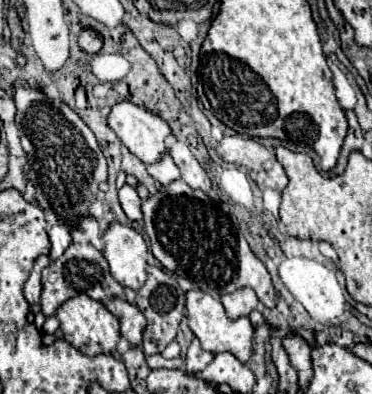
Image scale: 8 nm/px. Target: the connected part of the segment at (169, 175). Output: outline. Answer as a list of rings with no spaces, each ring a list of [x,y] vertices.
[[[165,154],[161,162],[149,164],[149,166],[147,166],[147,172],[149,172],[157,182],[161,182],[163,186],[167,186],[167,184],[171,184],[171,182],[175,182],[175,180],[181,178],[179,168],[175,166],[175,162],[173,162],[173,158],[171,158],[169,154]]]

